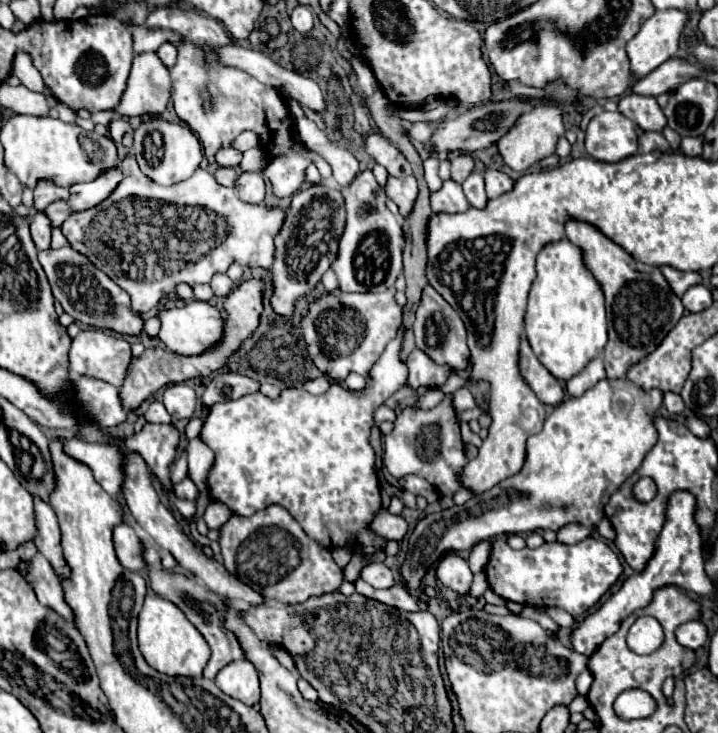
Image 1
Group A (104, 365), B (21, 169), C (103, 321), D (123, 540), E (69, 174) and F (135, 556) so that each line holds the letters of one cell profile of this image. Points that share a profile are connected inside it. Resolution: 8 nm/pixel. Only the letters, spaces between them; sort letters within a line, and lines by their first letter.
A
B E
C
D F

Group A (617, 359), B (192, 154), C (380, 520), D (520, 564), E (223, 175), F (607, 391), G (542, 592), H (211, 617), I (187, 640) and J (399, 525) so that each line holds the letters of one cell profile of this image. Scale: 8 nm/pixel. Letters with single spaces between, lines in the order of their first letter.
A
B
C J
D G
E
F
H
I

